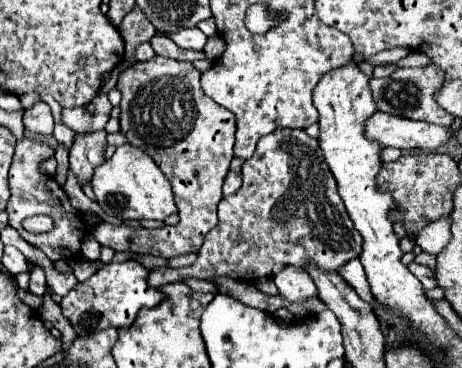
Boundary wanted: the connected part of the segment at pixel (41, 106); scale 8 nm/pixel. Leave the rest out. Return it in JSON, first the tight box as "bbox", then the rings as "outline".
{"bbox":[23,102,53,136],"outline":[[[35,102],[23,112],[23,124],[31,132],[49,136],[53,132],[53,114],[45,102]]]}

